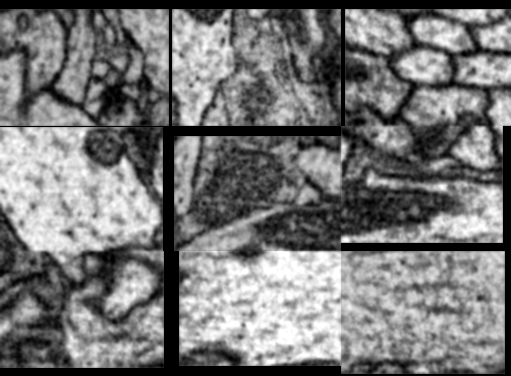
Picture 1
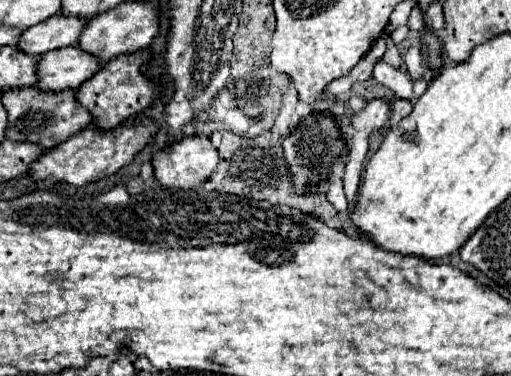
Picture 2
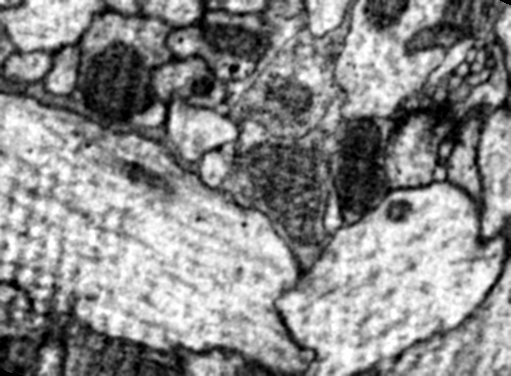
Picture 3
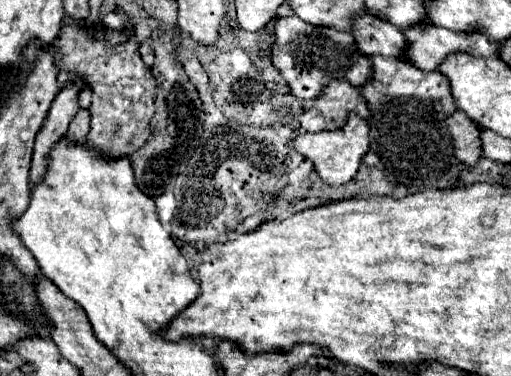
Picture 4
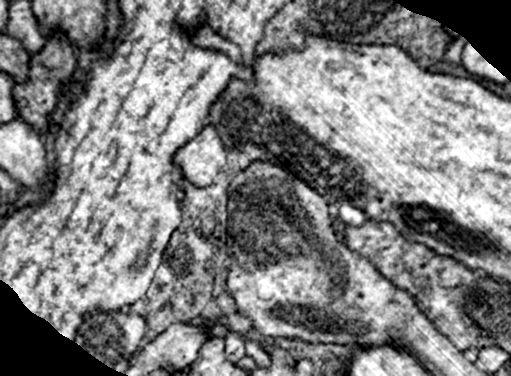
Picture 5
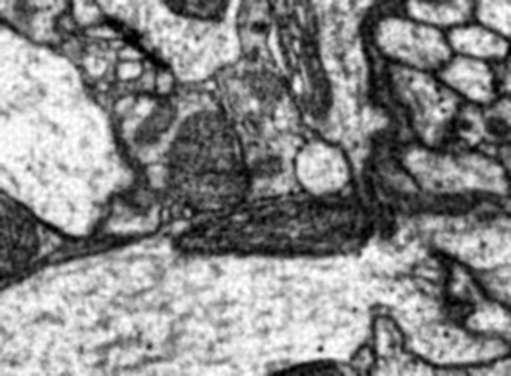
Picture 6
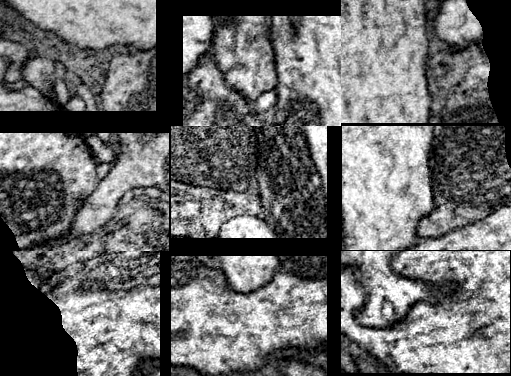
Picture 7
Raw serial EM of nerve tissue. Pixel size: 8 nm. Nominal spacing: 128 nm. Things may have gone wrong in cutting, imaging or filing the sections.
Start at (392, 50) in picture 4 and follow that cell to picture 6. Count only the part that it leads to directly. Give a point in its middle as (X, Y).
(476, 80)

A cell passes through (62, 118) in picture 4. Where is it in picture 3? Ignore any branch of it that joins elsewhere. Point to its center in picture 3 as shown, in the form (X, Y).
(462, 172)

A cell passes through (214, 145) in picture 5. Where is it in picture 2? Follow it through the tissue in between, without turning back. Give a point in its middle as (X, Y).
(185, 165)

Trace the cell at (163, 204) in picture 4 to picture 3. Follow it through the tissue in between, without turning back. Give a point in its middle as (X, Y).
(332, 219)

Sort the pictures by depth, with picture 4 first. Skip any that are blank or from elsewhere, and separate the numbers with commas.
4, 3, 1, 2, 6, 7, 5

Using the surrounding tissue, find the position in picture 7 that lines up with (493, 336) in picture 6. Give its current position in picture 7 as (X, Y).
(471, 359)

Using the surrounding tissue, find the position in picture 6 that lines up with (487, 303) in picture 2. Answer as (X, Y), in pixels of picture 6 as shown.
(23, 303)

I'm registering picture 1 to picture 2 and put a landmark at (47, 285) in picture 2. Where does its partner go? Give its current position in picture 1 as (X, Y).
(457, 282)

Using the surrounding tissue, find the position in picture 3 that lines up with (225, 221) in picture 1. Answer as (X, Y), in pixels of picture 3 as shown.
(277, 222)

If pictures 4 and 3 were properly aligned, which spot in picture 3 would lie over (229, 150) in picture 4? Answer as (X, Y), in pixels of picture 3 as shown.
(293, 163)

